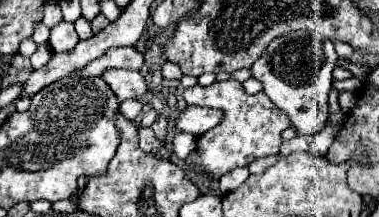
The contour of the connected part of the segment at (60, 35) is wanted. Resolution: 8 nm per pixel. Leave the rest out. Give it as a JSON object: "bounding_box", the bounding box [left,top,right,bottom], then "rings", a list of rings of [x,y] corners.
{"bounding_box":[50,21,80,53],"rings":[[[62,21],[50,31],[50,47],[54,49],[54,53],[68,53],[68,51],[74,49],[74,45],[78,41],[80,39],[78,39],[72,23]]]}

